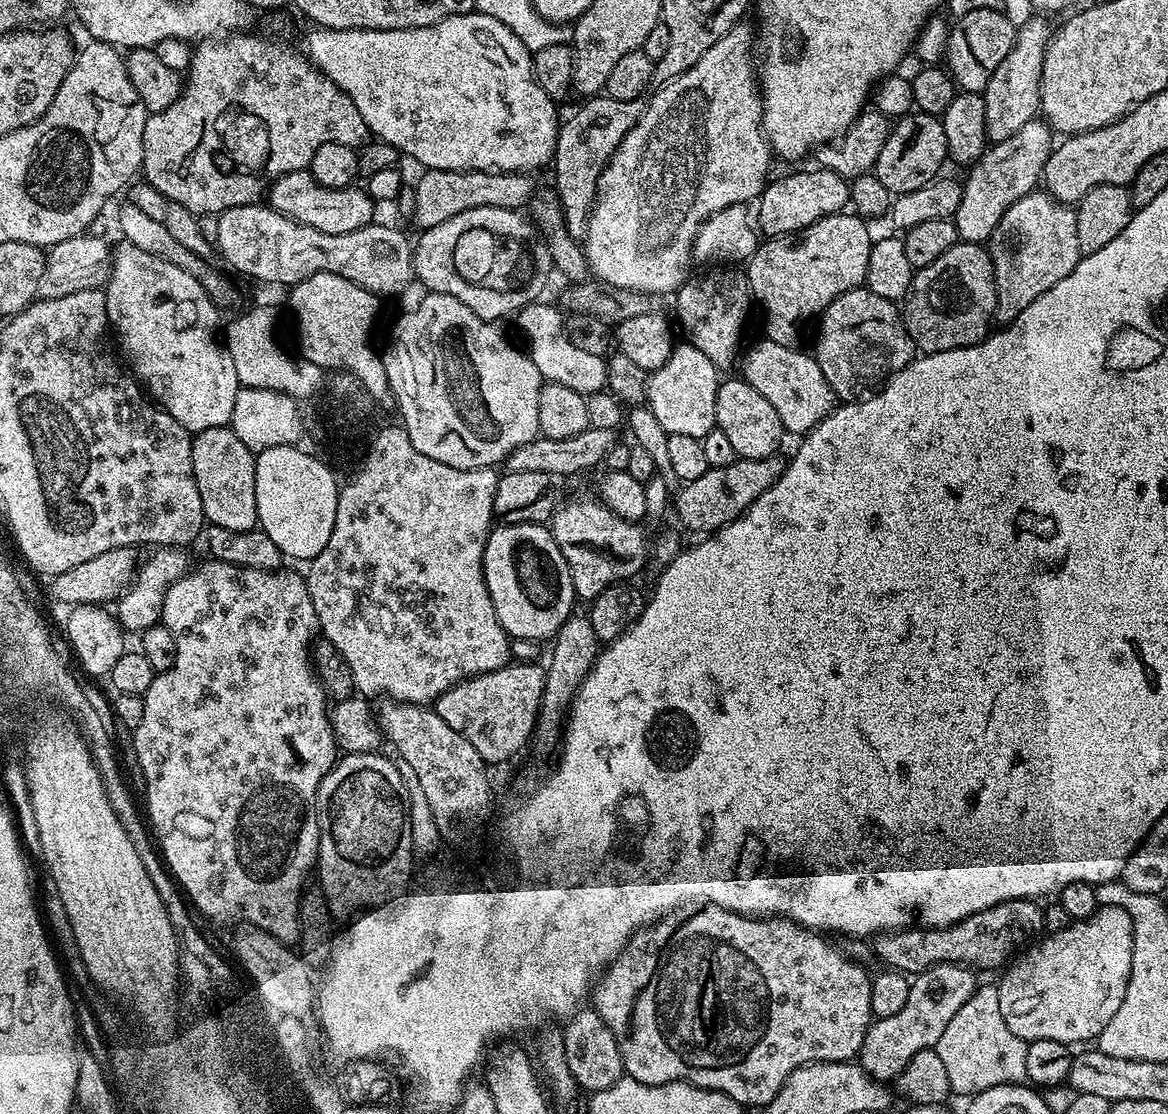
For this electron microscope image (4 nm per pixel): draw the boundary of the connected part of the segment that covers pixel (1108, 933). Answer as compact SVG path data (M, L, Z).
M1114 905L1099 907L1090 918L1073 920L1066 930L1058 930L1037 939L1007 965L1008 973L998 980L998 1006L1002 1006L1002 1018L1006 1018L1006 1026L1010 1026L1018 1038L1029 1042L1053 1040L1069 1046L1080 1046L1076 1044L1083 1040L1095 1041L1107 1029L1107 1024L1126 998L1131 974L1131 952L1130 914Z

